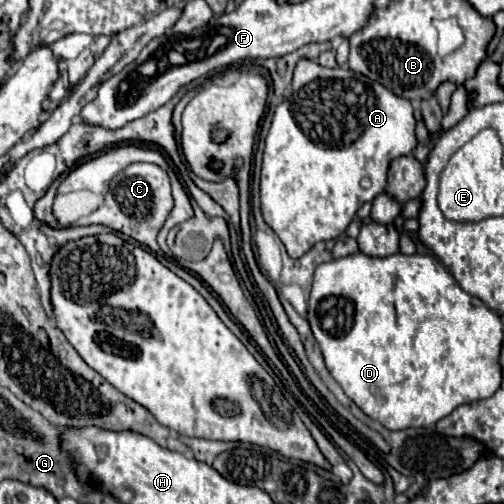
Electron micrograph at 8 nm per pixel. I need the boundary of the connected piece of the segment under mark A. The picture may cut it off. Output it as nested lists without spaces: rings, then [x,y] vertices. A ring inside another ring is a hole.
[[[314,60],[298,62],[292,80],[292,96],[276,108],[266,136],[260,182],[264,222],[284,242],[292,258],[302,256],[320,240],[338,238],[356,216],[356,210],[384,192],[388,164],[398,156],[410,154],[418,144],[414,124],[410,100],[394,96],[382,84],[350,68],[324,68]],[[362,178],[370,180],[370,188],[360,186]]]

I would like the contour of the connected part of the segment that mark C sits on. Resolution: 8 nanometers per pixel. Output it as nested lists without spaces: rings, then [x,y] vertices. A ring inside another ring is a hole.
[[[130,164],[112,178],[104,206],[92,212],[92,224],[108,226],[148,246],[152,252],[160,252],[156,244],[156,234],[162,228],[164,220],[168,218],[172,206],[174,204],[168,174],[156,164]]]

